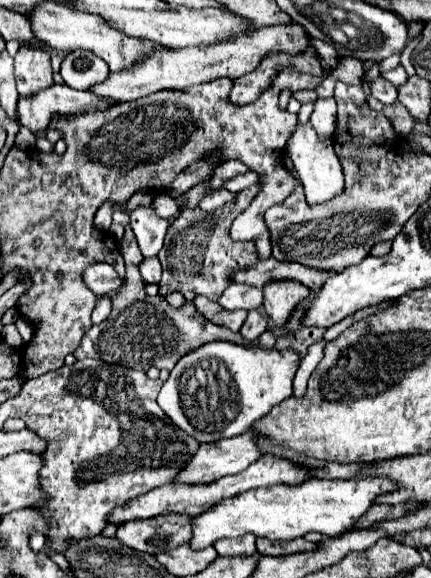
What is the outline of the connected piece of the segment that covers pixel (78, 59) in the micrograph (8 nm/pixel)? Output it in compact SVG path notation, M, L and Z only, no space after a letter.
M69 52L61 64L61 76L67 86L87 90L93 84L103 82L109 76L105 60L99 60L93 52Z

